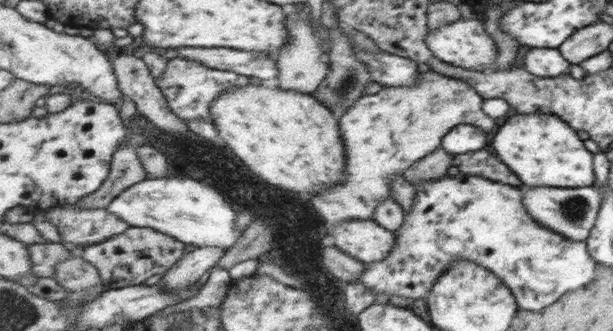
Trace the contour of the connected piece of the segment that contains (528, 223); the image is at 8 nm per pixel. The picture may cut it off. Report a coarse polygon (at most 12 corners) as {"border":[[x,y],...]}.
{"border":[[463,173],[416,188],[395,250],[356,282],[426,300],[455,261],[535,312],[596,260],[517,188]]}

